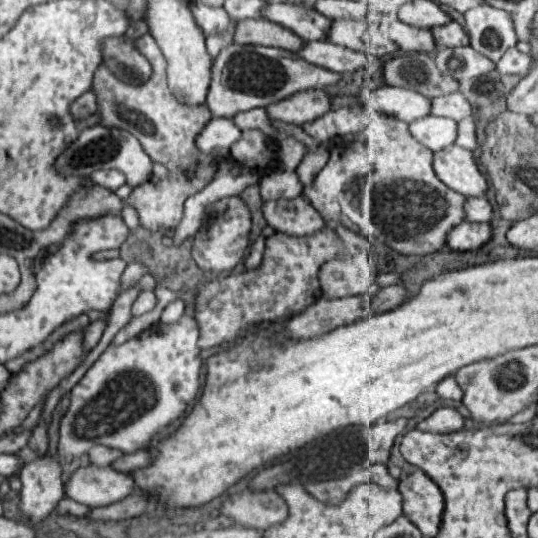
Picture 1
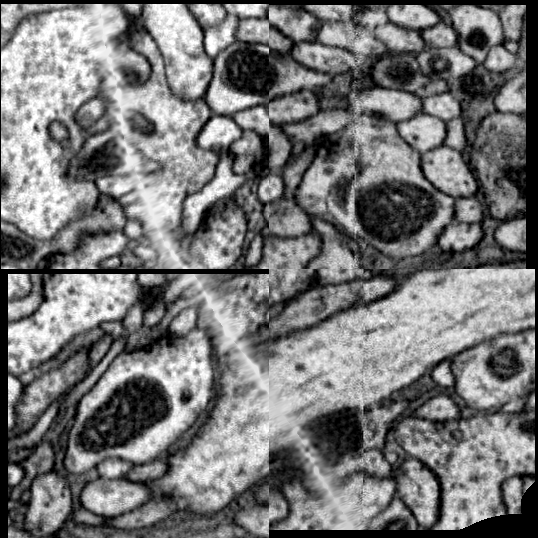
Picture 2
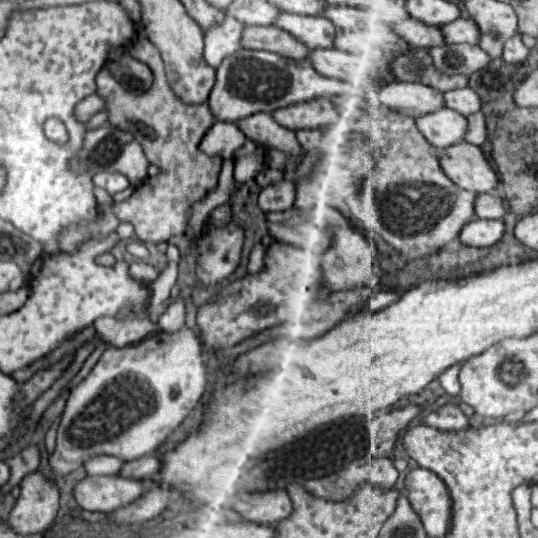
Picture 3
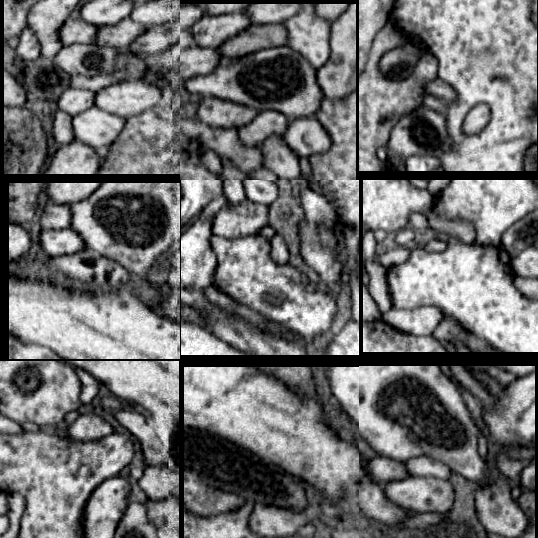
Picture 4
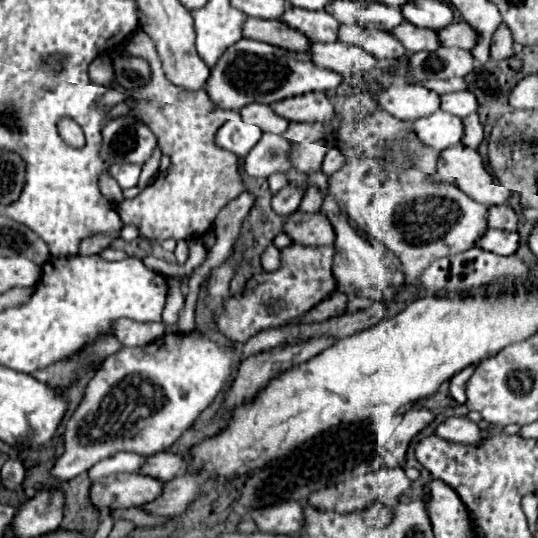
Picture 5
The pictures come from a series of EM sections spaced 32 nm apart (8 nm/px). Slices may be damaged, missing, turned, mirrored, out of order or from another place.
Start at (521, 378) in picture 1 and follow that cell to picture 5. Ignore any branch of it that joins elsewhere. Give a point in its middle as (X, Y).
(522, 385)

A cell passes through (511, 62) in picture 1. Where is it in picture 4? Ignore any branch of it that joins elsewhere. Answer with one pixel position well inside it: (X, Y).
(28, 50)

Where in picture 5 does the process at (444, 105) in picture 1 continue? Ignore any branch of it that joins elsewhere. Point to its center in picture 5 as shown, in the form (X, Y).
(459, 104)

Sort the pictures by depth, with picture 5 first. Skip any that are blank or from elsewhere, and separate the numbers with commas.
5, 4, 3, 2, 1

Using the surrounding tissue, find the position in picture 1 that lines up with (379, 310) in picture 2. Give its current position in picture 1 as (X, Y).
(385, 323)

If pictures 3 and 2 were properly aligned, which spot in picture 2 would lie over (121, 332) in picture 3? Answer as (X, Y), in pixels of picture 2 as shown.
(132, 336)

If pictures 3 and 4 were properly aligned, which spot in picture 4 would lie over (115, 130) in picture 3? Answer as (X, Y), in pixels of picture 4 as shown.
(419, 116)

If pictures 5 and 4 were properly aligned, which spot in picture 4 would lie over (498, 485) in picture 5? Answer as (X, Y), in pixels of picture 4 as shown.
(48, 484)

